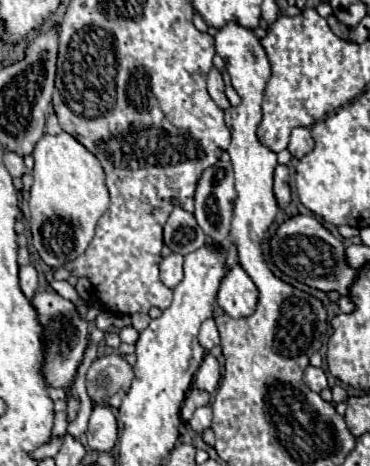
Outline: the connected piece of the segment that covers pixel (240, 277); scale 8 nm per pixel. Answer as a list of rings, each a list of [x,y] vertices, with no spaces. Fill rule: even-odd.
[[[232,266],[222,278],[216,302],[232,318],[242,318],[254,312],[258,302],[258,288],[254,282],[250,282],[250,276],[242,270],[242,266]]]

